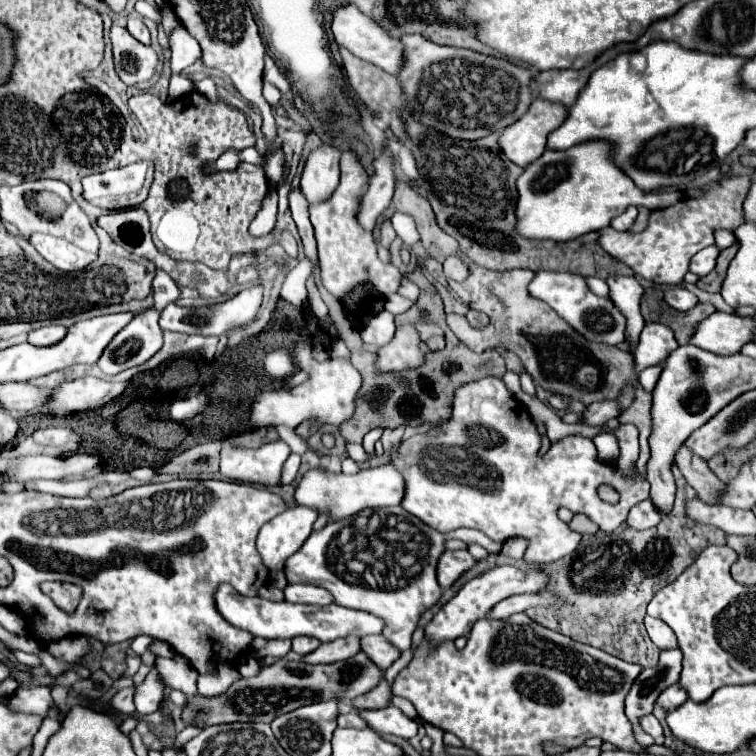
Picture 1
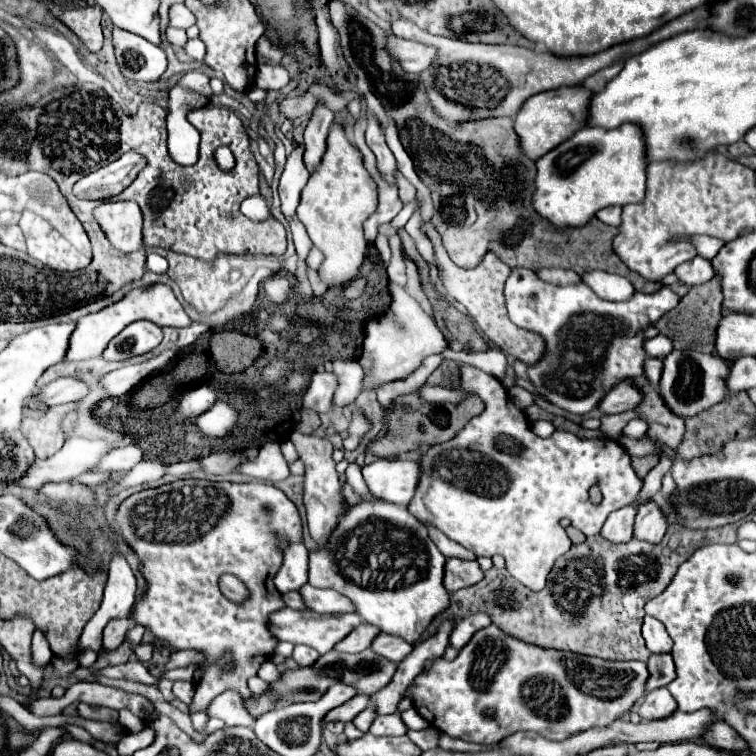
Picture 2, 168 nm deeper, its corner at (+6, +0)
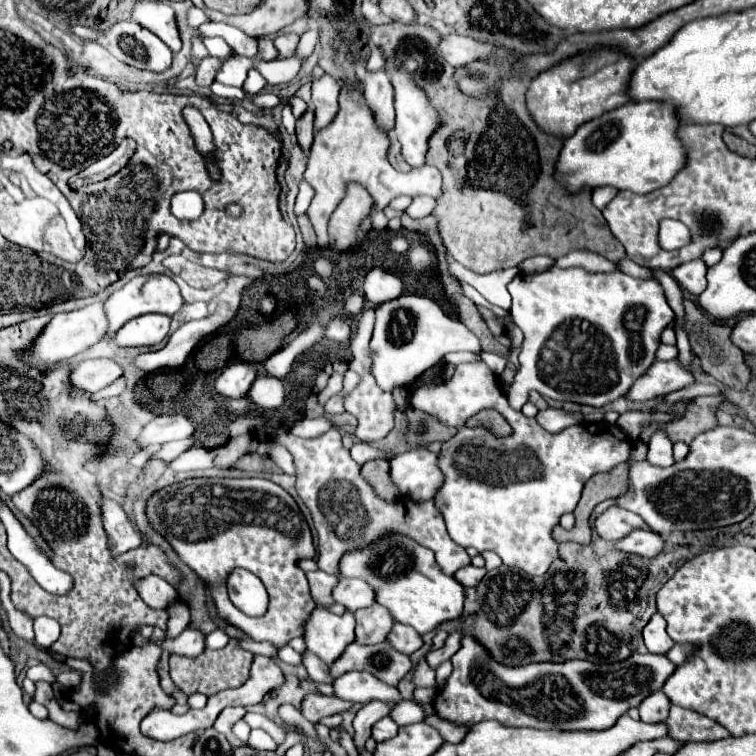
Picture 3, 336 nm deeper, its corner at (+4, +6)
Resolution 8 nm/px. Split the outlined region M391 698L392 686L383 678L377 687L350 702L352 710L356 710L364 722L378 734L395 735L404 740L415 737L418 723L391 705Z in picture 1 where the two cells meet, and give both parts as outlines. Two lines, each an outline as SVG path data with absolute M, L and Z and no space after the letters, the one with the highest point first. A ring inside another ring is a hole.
M383 678L377 687L360 697L350 700L352 710L376 710L388 707L392 698L392 686Z
M391 704L383 709L357 712L364 722L380 735L395 735L395 737L409 740L418 733L418 723L414 719L406 717L403 712Z

